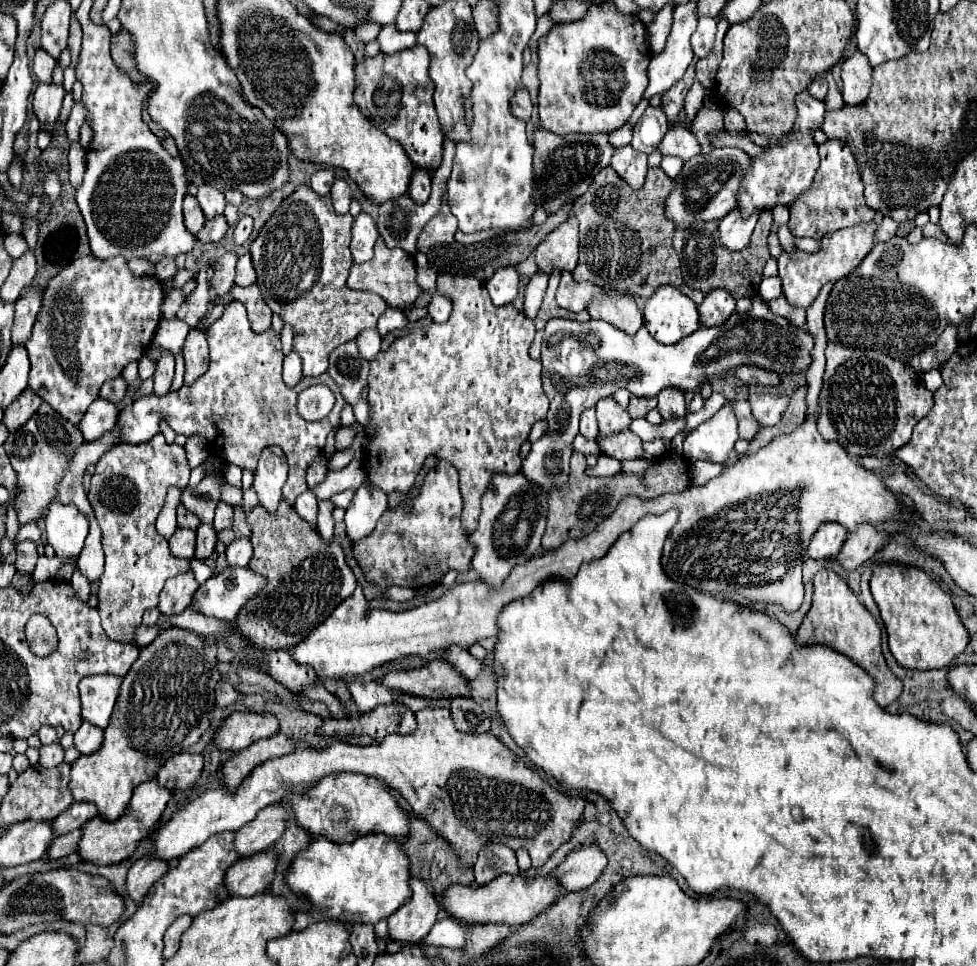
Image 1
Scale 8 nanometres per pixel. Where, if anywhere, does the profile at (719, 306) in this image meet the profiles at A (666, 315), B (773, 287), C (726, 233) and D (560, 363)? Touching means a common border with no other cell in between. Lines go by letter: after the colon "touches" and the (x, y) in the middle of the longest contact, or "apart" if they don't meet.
A: touches (698, 315)
B: apart
C: apart
D: touches (718, 324)

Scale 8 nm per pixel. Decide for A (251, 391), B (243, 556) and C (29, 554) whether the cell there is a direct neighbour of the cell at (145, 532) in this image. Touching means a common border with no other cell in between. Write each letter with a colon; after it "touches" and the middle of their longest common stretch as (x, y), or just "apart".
A: touches (135, 443)
B: apart
C: apart

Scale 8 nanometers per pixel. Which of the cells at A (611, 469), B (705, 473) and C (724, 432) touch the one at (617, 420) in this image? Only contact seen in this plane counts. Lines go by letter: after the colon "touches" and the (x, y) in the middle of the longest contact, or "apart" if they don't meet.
A: apart
B: apart
C: apart

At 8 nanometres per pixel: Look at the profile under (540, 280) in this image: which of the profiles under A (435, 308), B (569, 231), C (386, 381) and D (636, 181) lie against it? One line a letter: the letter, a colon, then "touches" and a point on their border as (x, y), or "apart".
A: apart
B: touches (544, 272)
C: touches (527, 316)
D: apart

